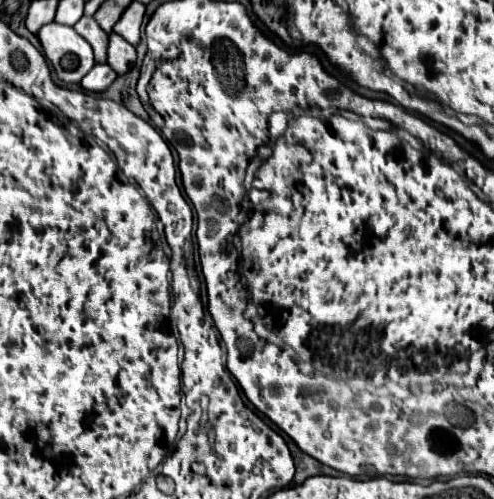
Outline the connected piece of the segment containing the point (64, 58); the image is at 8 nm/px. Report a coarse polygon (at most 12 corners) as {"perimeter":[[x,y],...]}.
{"perimeter":[[72,27],[38,31],[44,55],[64,83],[94,67],[92,47]]}

